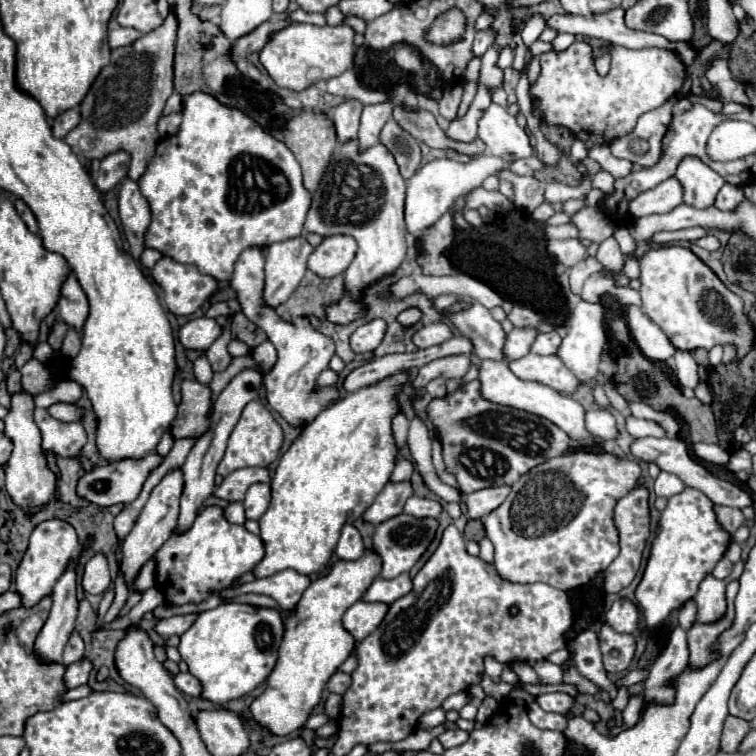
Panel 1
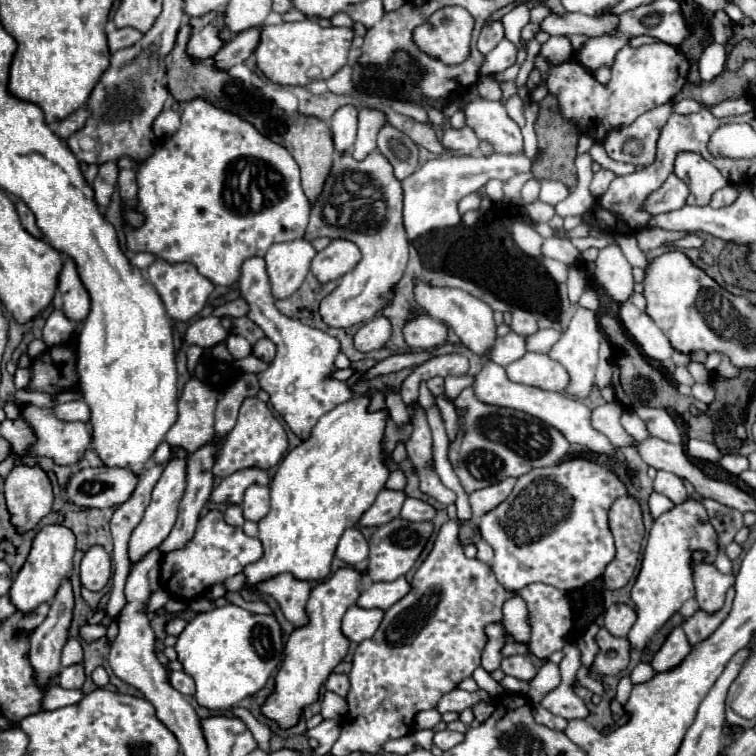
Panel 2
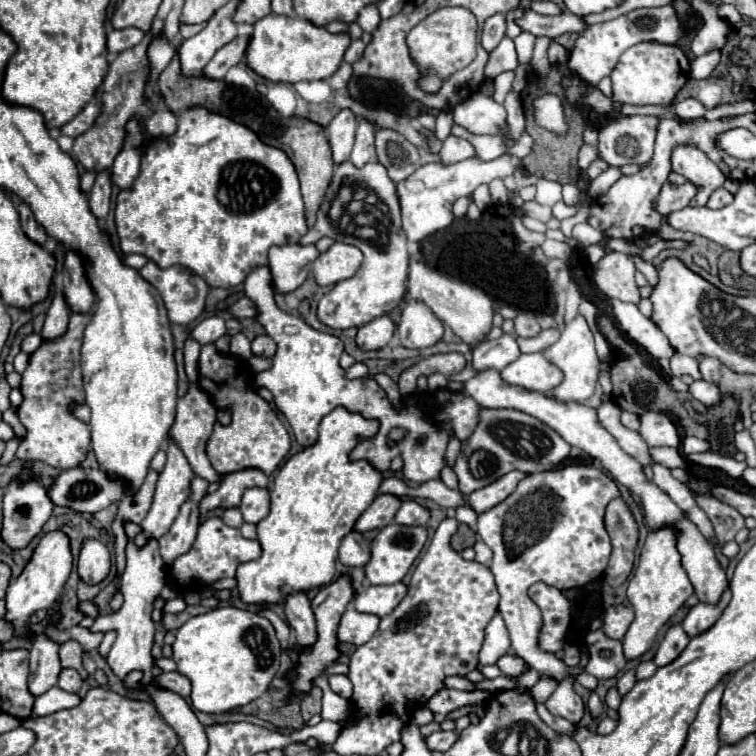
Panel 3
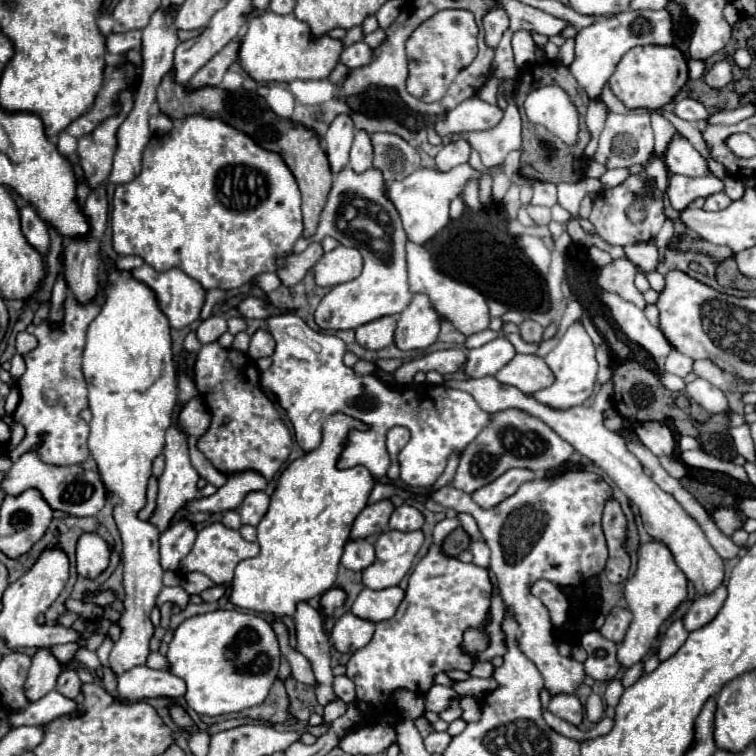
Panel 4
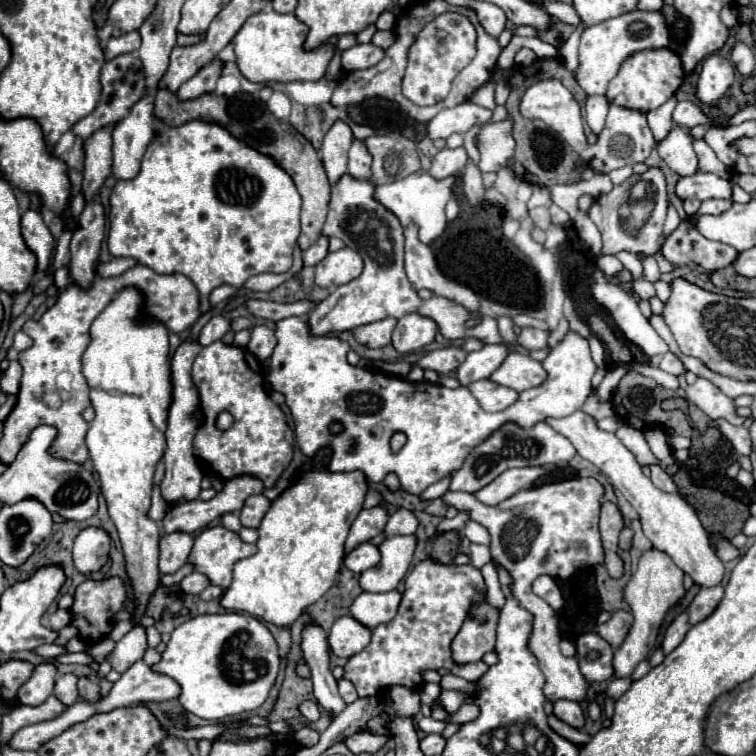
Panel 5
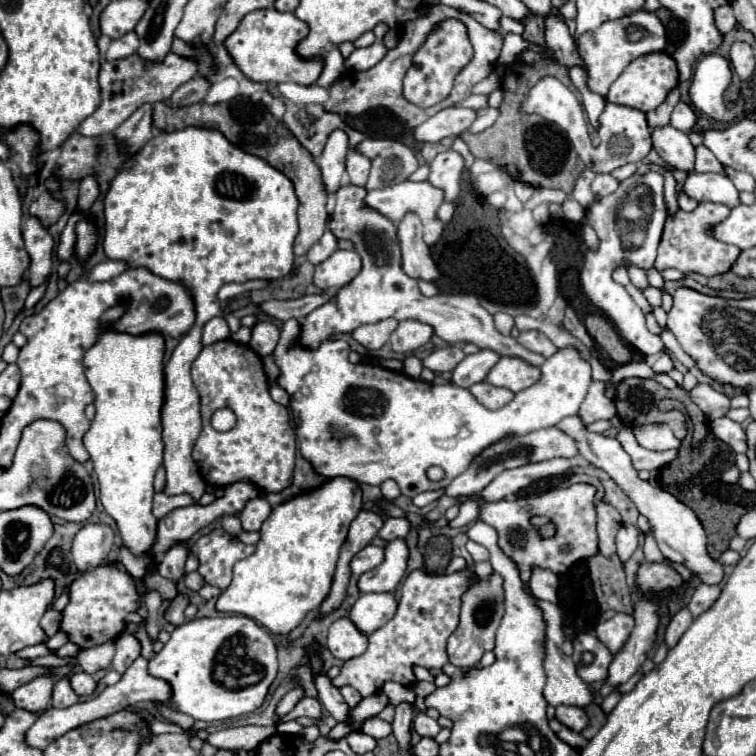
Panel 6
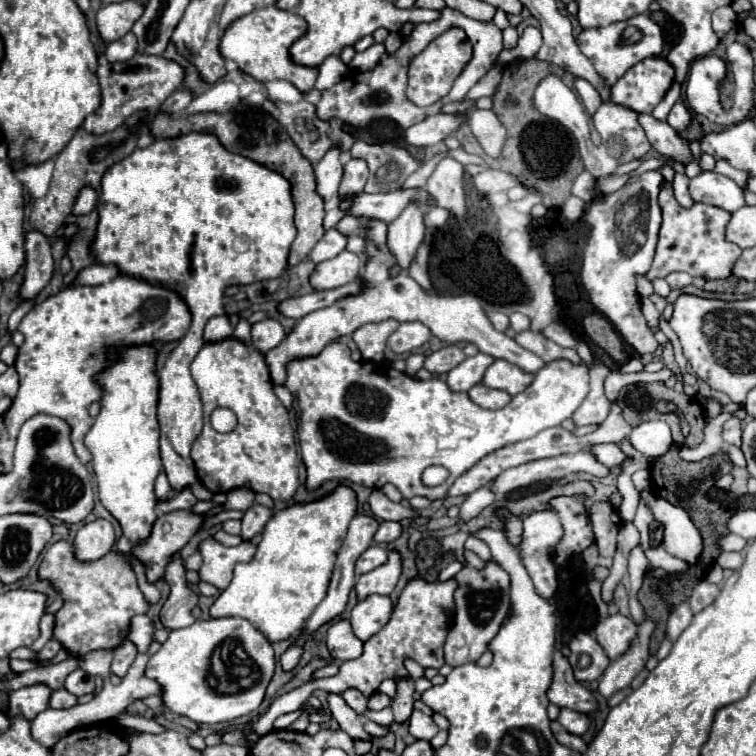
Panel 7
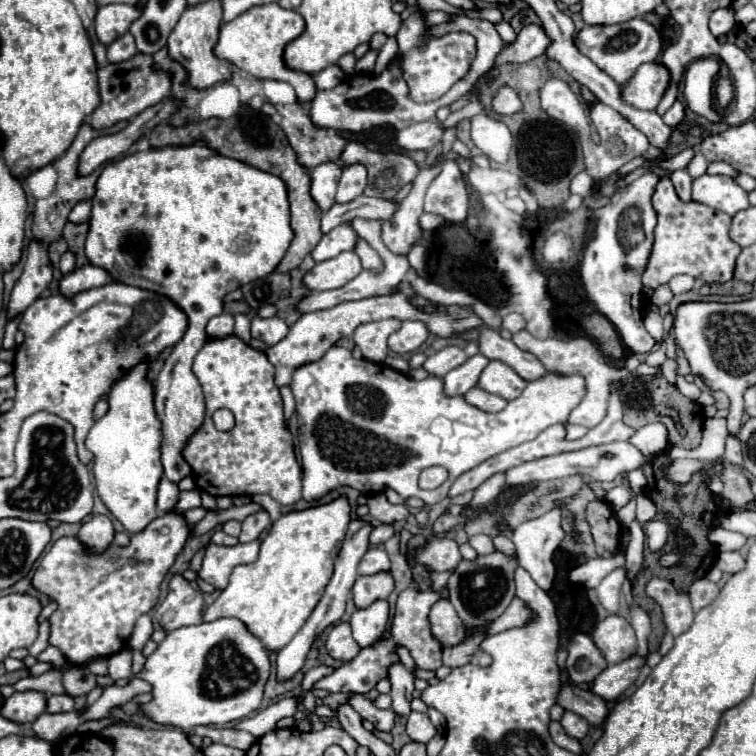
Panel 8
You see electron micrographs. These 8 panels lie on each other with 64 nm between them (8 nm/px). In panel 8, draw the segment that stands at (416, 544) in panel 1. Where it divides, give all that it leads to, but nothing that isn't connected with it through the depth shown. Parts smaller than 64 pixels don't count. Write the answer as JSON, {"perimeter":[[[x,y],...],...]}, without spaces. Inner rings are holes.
{"perimeter":[[[378,574],[378,576],[360,576],[354,582],[352,598],[356,608],[368,608],[376,600],[386,600],[388,594],[394,588],[394,580],[390,574]]]}

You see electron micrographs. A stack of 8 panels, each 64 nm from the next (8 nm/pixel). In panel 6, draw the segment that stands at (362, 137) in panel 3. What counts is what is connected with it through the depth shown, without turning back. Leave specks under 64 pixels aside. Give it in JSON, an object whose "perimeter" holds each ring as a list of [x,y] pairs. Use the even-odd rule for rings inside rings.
{"perimeter":[[[352,150],[352,154],[346,160],[346,172],[348,172],[350,184],[364,186],[368,180],[368,172],[370,172],[370,160],[366,160],[362,154]]]}

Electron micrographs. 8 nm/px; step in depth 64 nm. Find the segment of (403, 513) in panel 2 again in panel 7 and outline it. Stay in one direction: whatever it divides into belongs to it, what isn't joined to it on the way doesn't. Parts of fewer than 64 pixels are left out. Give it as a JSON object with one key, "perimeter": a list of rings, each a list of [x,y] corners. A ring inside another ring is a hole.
{"perimeter":[[[380,522],[378,532],[374,534],[374,542],[376,544],[388,544],[392,540],[396,540],[402,532],[402,526],[398,522]]]}

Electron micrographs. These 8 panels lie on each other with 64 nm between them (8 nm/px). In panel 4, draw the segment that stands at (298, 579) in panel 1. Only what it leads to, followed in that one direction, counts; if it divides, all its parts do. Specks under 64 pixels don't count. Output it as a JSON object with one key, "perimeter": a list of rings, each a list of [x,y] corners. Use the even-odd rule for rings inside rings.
{"perimeter":[[[298,604],[294,624],[298,638],[296,650],[308,658],[308,662],[312,664],[312,672],[316,676],[316,700],[322,706],[336,702],[338,696],[332,688],[334,674],[330,666],[330,638],[324,630],[320,614],[308,604]]]}

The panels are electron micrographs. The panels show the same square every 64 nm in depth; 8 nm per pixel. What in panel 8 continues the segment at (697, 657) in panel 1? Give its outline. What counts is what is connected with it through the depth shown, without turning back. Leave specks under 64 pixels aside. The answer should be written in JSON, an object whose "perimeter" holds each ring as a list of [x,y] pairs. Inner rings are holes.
{"perimeter":[[[700,578],[700,580],[692,582],[688,594],[690,594],[690,600],[692,600],[692,608],[694,608],[694,612],[698,612],[698,610],[702,610],[704,606],[712,604],[714,598],[718,596],[718,592],[720,592],[718,584],[710,582],[708,578]]]}

